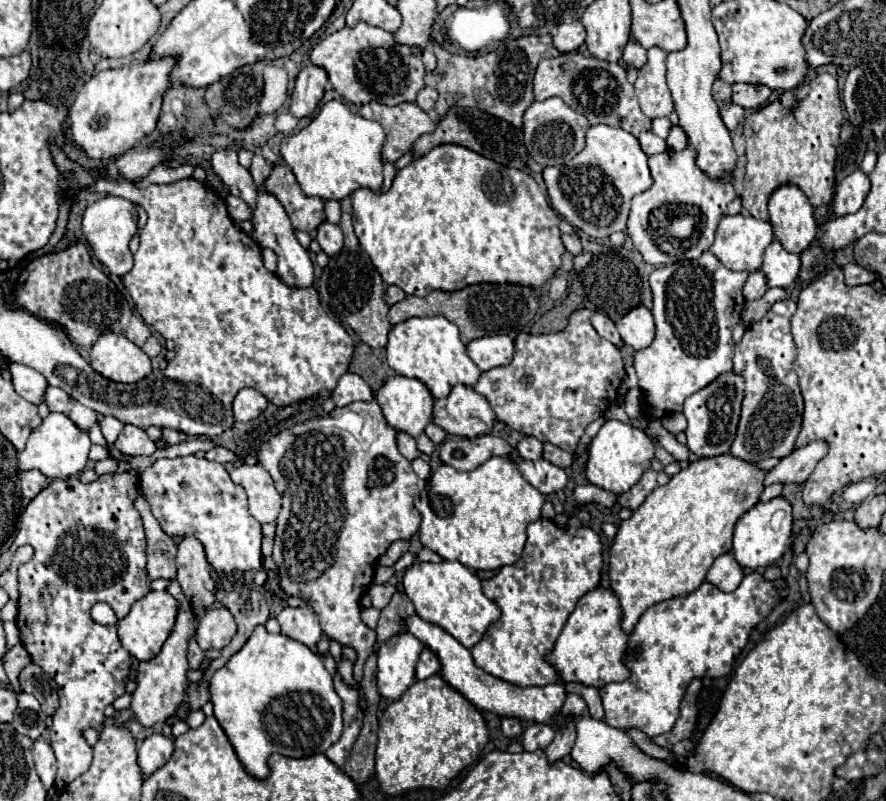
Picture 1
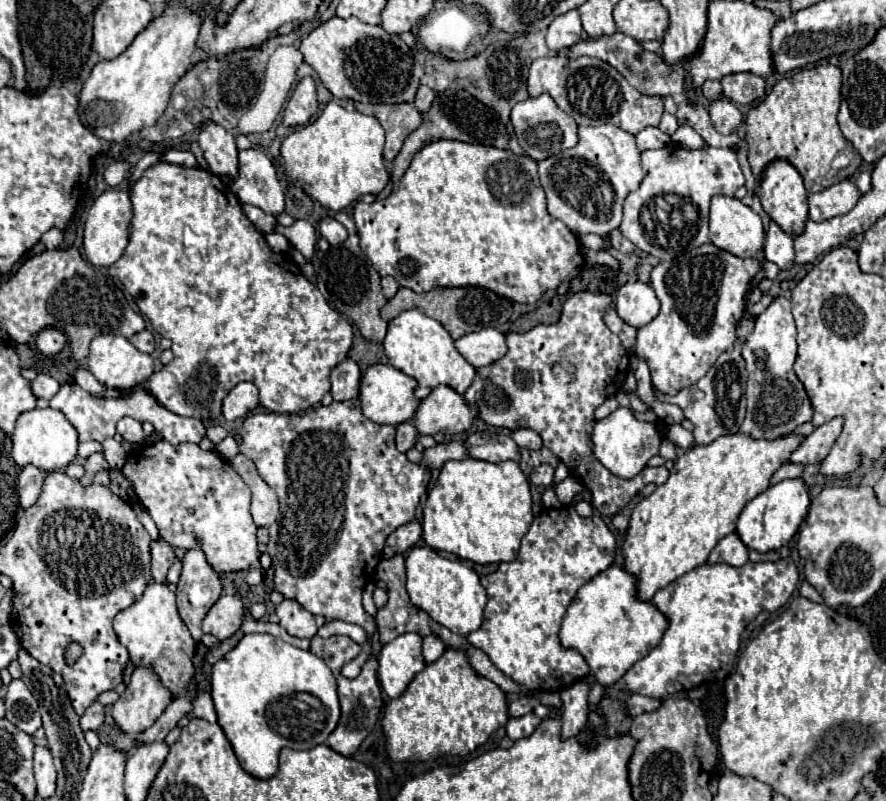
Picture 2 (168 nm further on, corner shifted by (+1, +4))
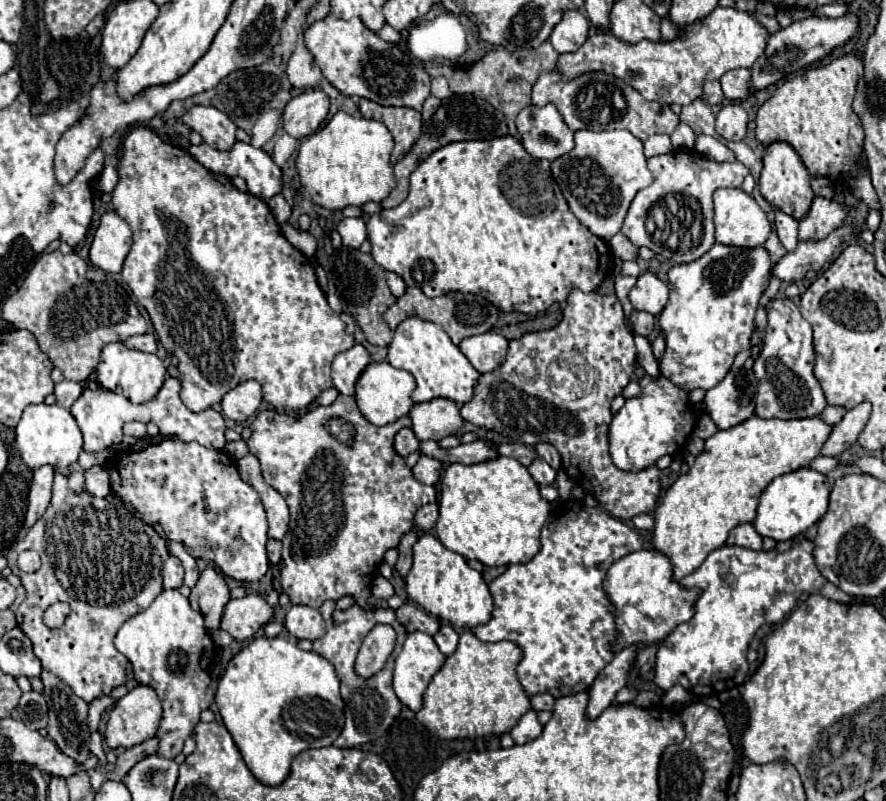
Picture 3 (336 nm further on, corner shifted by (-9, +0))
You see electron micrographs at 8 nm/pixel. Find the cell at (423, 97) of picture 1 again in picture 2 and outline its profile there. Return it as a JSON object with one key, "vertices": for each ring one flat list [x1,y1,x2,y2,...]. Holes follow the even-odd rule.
{"vertices":[[420,85,418,93,416,93,414,105,416,105,422,113,426,113,426,111,432,107,432,101,434,101,434,91,432,91,430,87,426,87,426,85]]}

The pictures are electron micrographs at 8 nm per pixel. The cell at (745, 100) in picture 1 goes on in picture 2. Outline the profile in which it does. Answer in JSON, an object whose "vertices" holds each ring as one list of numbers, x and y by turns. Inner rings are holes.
{"vertices":[[734,73,724,77,720,83,724,95,736,105,748,105,766,95,766,81,752,73]]}

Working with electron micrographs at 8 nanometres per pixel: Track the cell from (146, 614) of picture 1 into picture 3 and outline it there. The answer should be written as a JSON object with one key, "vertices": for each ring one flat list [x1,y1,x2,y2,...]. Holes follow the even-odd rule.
{"vertices":[[178,589,162,591,148,609,128,619,116,633,114,645,132,663,134,677,140,685,156,691,162,703,162,719,158,727,158,755,174,759,184,741,200,723,200,711,214,701,214,683,210,667,214,661,214,641,204,627,204,619,194,611]]}

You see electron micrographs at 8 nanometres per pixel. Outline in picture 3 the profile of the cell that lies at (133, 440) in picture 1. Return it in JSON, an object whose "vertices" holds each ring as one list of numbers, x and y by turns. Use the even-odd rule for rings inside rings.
{"vertices":[[130,421,124,425,124,435,134,435,134,437,146,437,146,425,140,421]]}

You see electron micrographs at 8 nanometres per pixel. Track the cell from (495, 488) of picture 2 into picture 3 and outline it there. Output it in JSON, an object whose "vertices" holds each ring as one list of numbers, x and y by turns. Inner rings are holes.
{"vertices":[[502,455,478,465,450,463,442,473,442,491,438,503,440,517,436,521,436,535,442,545,466,559,478,559,488,567,530,561,540,549,540,531,550,513,550,503,538,493,538,485,528,469,512,457]]}

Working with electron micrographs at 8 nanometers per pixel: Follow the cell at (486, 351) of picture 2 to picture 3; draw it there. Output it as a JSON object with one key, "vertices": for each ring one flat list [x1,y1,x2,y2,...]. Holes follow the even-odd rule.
{"vertices":[[490,331,462,339,458,349,466,355,466,359,478,373,490,373,504,361,508,351,508,341,506,337]]}

